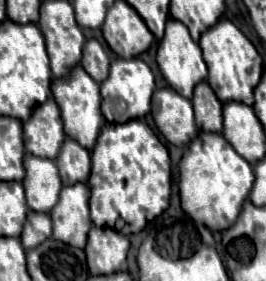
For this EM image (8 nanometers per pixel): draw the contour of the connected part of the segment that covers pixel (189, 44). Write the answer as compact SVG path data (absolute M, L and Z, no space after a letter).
M168 18L164 36L158 40L156 62L158 62L158 68L160 68L162 76L166 78L166 82L168 82L176 92L180 92L184 98L190 98L194 86L196 86L198 82L202 82L202 80L206 78L206 74L208 74L208 72L206 72L204 58L202 58L202 52L200 52L200 46L192 40L188 28L186 28L184 24L180 24L180 20L174 20L174 18Z

